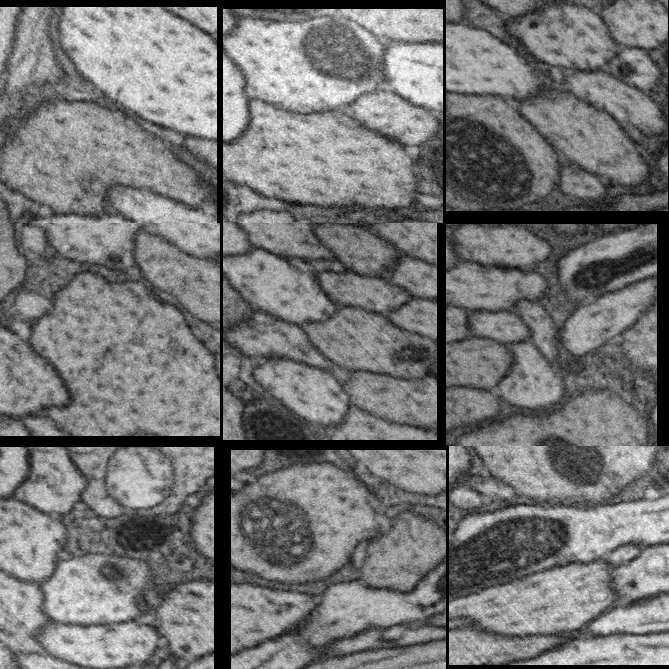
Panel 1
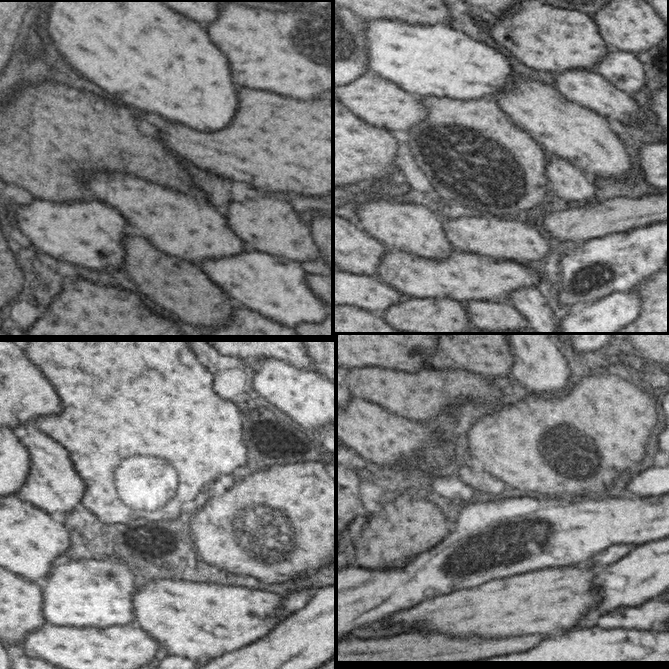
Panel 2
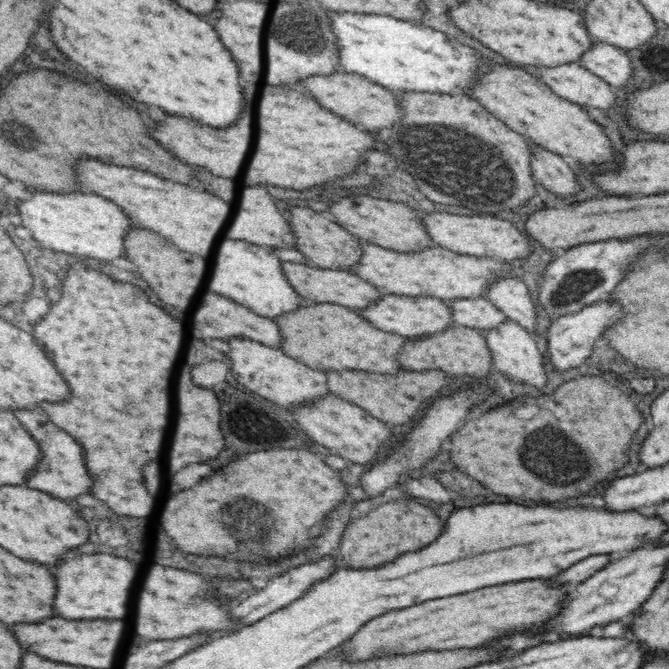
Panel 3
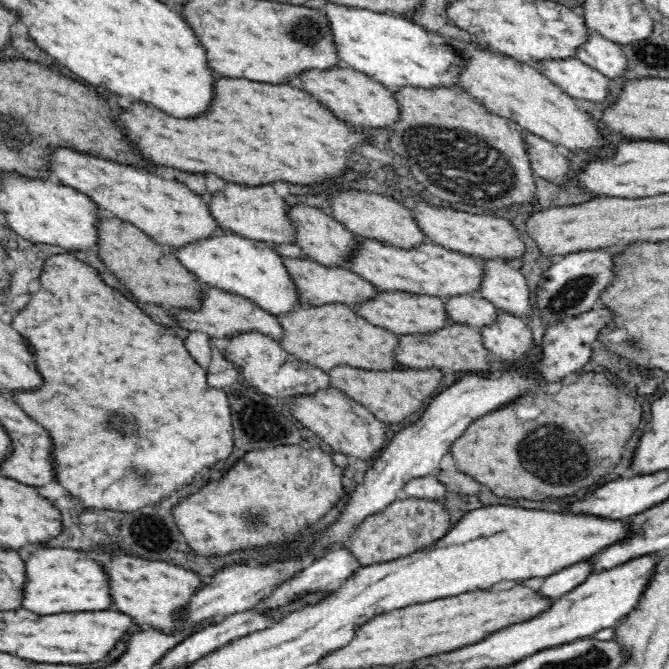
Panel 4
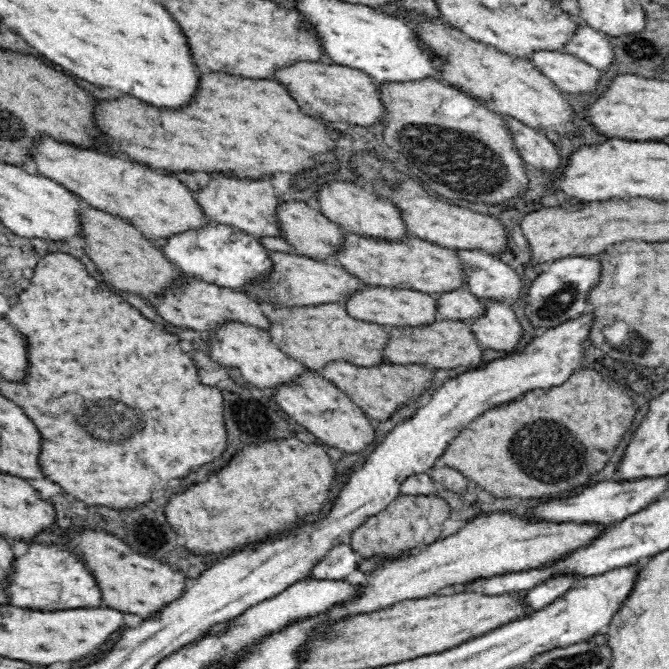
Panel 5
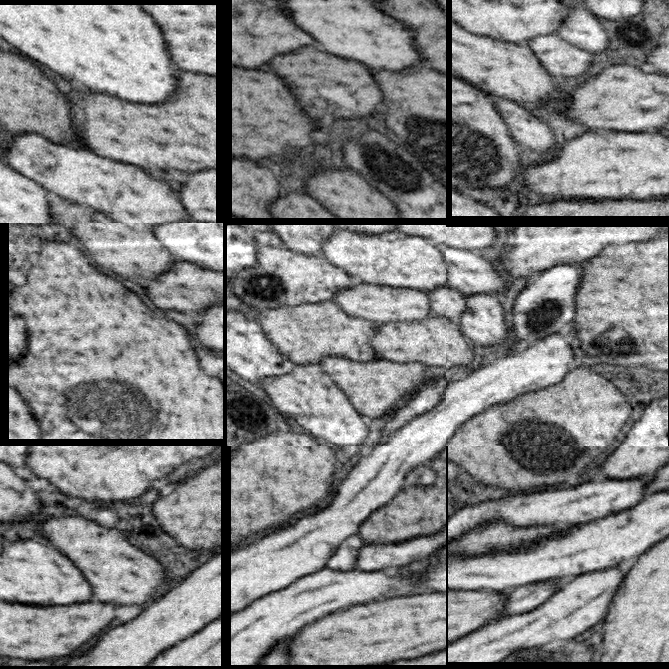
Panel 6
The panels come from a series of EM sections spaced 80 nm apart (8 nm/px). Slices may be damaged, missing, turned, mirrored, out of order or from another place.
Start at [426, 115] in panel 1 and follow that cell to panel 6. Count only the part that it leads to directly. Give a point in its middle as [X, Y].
[324, 84]

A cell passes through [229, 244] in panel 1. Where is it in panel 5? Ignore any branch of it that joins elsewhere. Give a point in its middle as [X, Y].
[161, 208]

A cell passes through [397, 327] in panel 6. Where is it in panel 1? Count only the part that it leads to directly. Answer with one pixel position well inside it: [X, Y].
[477, 363]

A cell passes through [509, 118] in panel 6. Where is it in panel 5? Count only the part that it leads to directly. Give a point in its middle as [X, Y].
[538, 151]

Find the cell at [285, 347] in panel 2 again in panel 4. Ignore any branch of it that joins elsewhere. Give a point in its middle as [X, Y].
[224, 315]

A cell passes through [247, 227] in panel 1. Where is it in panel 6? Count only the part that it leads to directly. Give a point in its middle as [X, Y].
[240, 188]

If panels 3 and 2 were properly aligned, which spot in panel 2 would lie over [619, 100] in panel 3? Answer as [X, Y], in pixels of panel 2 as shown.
[622, 98]

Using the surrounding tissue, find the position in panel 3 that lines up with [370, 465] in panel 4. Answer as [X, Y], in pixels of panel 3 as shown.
[361, 463]

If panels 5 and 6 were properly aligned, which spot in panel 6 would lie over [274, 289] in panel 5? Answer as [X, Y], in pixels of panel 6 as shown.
[278, 290]

